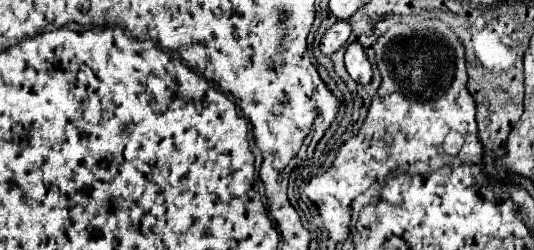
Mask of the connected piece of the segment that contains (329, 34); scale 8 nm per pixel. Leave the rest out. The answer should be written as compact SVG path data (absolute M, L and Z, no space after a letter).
M337 20L323 36L321 40L321 52L325 54L333 54L337 52L351 36L351 24L347 20Z

